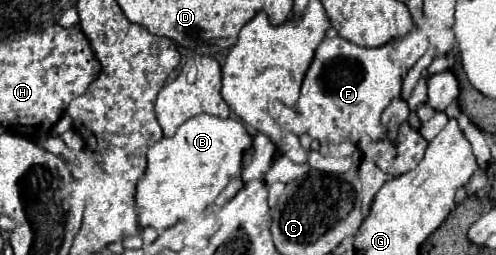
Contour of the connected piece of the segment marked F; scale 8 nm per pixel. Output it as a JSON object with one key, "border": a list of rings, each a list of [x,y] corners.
{"border":[[[412,25],[408,35],[390,39],[380,47],[362,47],[338,35],[324,39],[316,47],[304,73],[298,103],[294,107],[286,107],[272,101],[268,111],[284,131],[308,135],[310,139],[326,145],[340,145],[342,141],[358,145],[362,135],[370,141],[384,141],[386,133],[382,129],[380,115],[394,99],[398,99],[402,77],[428,51],[428,47],[430,39],[418,25]]]}

